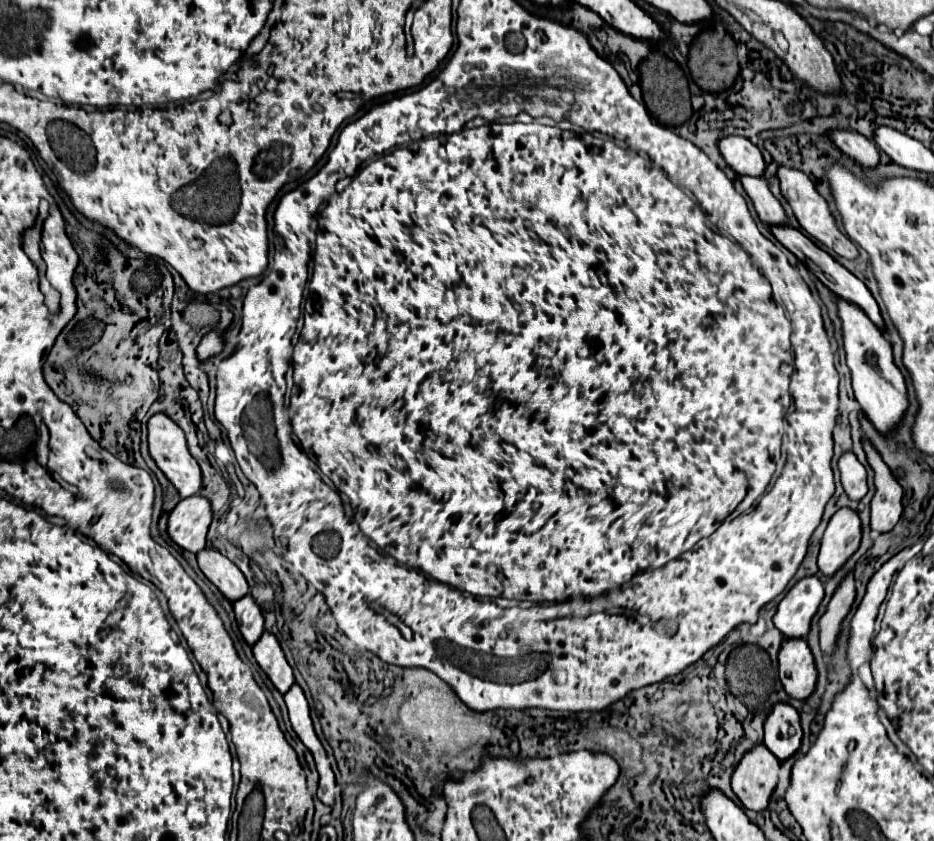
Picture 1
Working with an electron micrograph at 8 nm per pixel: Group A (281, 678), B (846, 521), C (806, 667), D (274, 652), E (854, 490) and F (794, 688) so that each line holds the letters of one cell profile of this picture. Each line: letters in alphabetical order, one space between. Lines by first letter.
A D
B
C F
E

